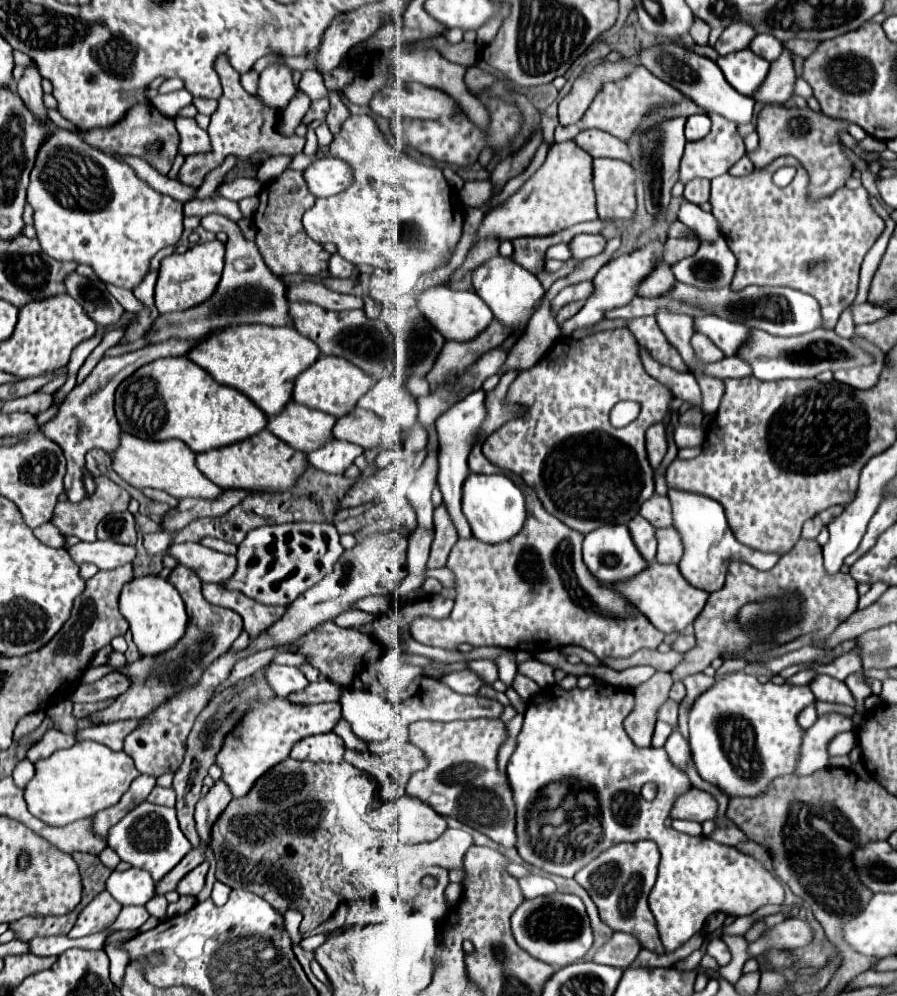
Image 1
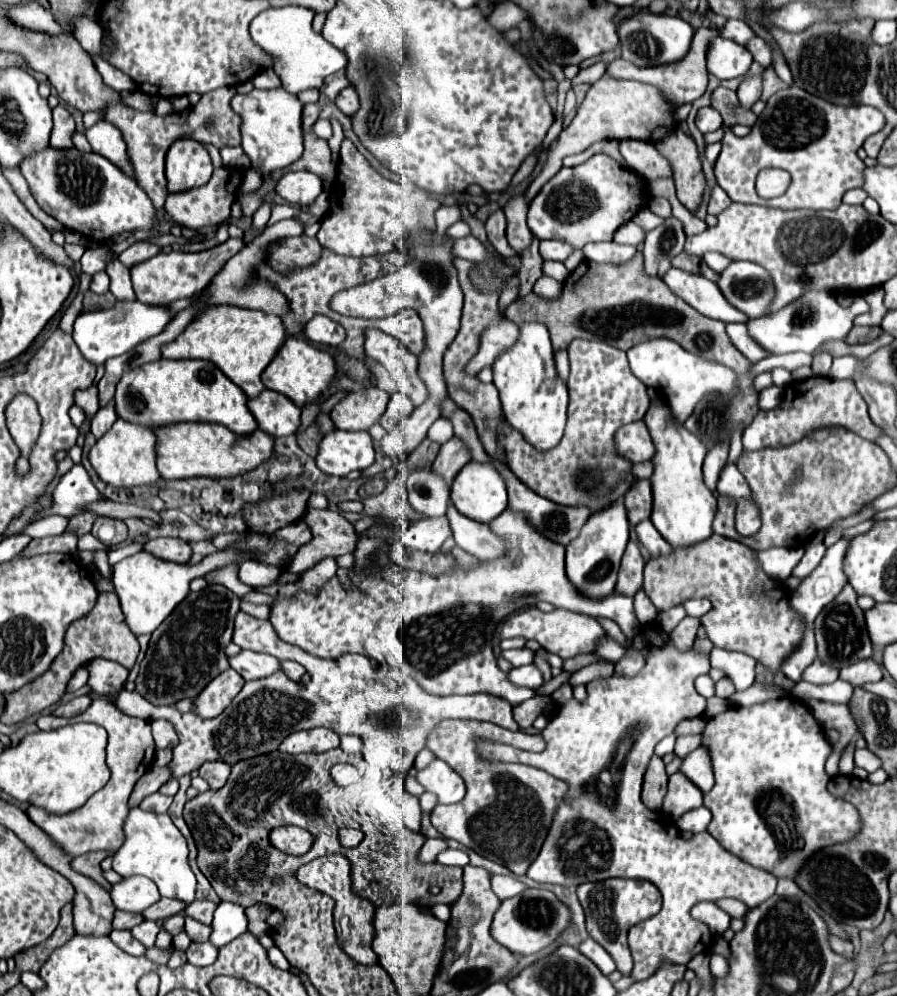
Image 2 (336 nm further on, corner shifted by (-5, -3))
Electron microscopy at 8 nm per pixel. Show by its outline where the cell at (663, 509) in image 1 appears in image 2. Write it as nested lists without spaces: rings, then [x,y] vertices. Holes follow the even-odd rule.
[[[639,479],[637,487],[625,495],[625,509],[631,525],[637,525],[651,517],[653,511],[653,491],[649,479]]]

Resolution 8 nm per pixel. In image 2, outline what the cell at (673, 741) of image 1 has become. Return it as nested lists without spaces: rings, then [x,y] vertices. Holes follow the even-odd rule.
[[[705,747],[695,749],[689,753],[683,763],[681,763],[681,773],[689,777],[703,793],[713,787],[713,769],[711,769],[711,759]]]

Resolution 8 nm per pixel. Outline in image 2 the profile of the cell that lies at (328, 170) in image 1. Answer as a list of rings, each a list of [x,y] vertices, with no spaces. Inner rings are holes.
[[[289,171],[275,185],[275,191],[291,205],[311,205],[323,191],[323,181],[311,171]]]

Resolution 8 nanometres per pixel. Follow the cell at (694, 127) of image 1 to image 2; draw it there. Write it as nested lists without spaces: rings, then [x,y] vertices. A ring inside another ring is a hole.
[[[703,107],[697,113],[695,125],[699,127],[701,133],[709,133],[709,131],[717,131],[723,125],[723,121],[721,121],[721,115],[713,107]]]

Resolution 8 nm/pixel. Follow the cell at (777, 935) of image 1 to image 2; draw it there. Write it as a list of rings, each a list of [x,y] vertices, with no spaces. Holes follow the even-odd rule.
[[[829,935],[829,945],[835,953],[841,953],[845,957],[853,957],[853,945],[847,941],[847,939],[841,939],[841,937],[835,937],[835,935]]]

